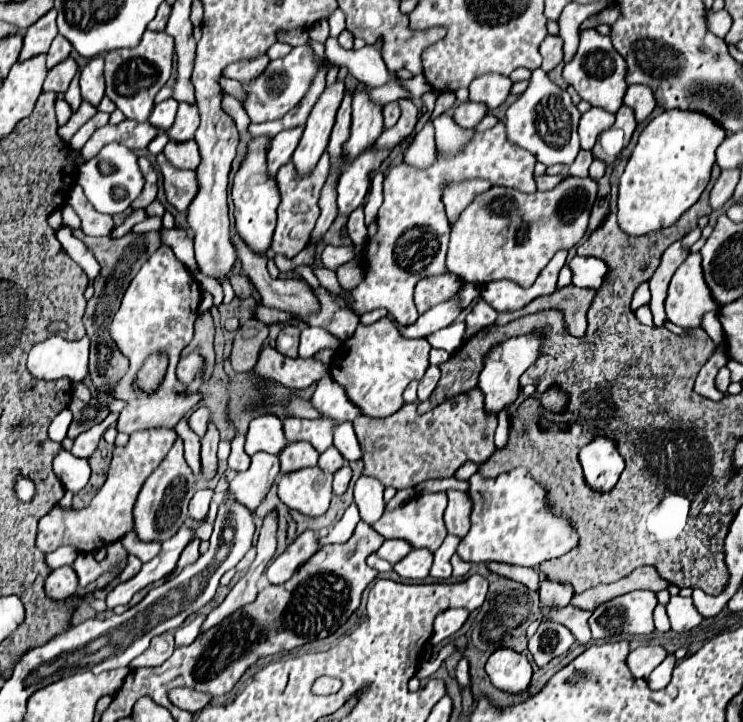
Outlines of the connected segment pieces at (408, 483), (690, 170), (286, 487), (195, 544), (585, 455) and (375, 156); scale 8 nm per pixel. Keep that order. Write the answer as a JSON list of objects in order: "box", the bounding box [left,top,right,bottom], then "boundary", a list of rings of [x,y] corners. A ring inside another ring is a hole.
[{"box":[353,388,497,490],"boundary":[[[477,388],[457,394],[427,414],[417,414],[415,404],[405,404],[397,414],[391,414],[387,418],[369,418],[361,416],[353,420],[355,434],[359,438],[359,446],[363,450],[363,474],[377,478],[383,486],[393,486],[395,490],[401,488],[413,488],[419,482],[425,482],[429,478],[451,478],[453,472],[467,460],[481,464],[489,454],[493,454],[495,444],[493,444],[493,434],[497,428],[497,416],[489,414],[483,406],[481,392]]]},{"box":[619,108,727,236],"boundary":[[[673,108],[673,110],[665,110],[663,114],[655,116],[643,128],[639,142],[619,180],[619,226],[621,230],[631,236],[643,236],[643,234],[675,224],[679,216],[685,210],[689,210],[703,194],[709,182],[709,176],[711,176],[711,166],[715,164],[715,150],[725,138],[727,138],[725,128],[703,112]]]},{"box":[279,466,333,516],"boundary":[[[319,466],[285,472],[279,478],[279,498],[289,508],[295,508],[307,516],[325,514],[331,502],[333,474]]]},{"box":[171,538,199,576],"boundary":[[[193,538],[187,546],[185,546],[185,550],[181,552],[181,558],[179,558],[179,562],[177,562],[177,566],[175,566],[175,570],[171,572],[171,576],[177,576],[185,566],[189,566],[189,564],[193,564],[197,558],[199,558],[199,538]]]},{"box":[579,438,625,492],"boundary":[[[595,438],[585,448],[581,448],[579,462],[583,466],[587,484],[595,492],[613,490],[625,466],[623,458],[615,450],[615,442],[609,438]]]},{"box":[337,148,389,214],"boundary":[[[369,148],[343,170],[337,184],[339,214],[351,214],[363,202],[369,188],[371,172],[375,172],[387,156],[389,152],[373,152]]]}]

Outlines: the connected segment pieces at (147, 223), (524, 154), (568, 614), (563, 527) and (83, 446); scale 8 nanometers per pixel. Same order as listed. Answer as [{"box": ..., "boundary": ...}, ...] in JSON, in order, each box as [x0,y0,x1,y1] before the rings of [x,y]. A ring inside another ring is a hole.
[{"box":[131,217,162,234],"boundary":[[[150,217],[139,224],[136,224],[131,229],[132,233],[144,234],[150,231],[158,231],[162,227],[162,218],[160,217]]]},{"box":[349,124,537,326],"boundary":[[[497,124],[487,132],[477,132],[475,138],[467,144],[467,148],[453,160],[439,158],[427,170],[415,170],[403,161],[393,167],[383,180],[383,204],[377,214],[379,232],[367,240],[367,274],[357,288],[349,290],[349,306],[357,314],[365,314],[375,308],[387,308],[395,322],[405,326],[413,324],[419,317],[413,304],[415,284],[425,276],[443,274],[443,270],[447,270],[445,254],[451,224],[445,214],[443,188],[451,182],[481,178],[497,186],[509,186],[533,194],[537,192],[537,184],[533,178],[535,162],[537,160],[533,158],[533,154],[509,144],[505,138],[503,124]],[[404,233],[405,242],[397,242]]]},{"box":[549,604,591,646],"boundary":[[[569,604],[563,610],[551,612],[549,618],[559,622],[559,624],[563,624],[565,628],[569,628],[571,634],[575,636],[575,640],[585,646],[585,644],[591,642],[591,628],[589,628],[589,622],[587,622],[589,616],[591,616],[591,612],[583,612],[583,610],[579,610],[579,608]]]},{"box":[457,468,577,568],"boundary":[[[515,468],[497,478],[483,478],[477,472],[469,480],[467,494],[473,504],[471,528],[457,548],[457,554],[467,562],[495,560],[535,568],[577,546],[577,534],[569,520],[557,518],[545,508],[545,490],[533,482],[525,468]]]},{"box":[71,414,117,458],"boundary":[[[111,414],[111,416],[107,416],[103,422],[95,424],[91,430],[79,434],[79,436],[75,438],[73,448],[71,448],[71,454],[75,454],[75,456],[83,456],[83,458],[89,458],[89,456],[93,454],[93,450],[97,448],[97,442],[101,440],[103,432],[115,422],[115,418],[117,418],[117,414]]]}]

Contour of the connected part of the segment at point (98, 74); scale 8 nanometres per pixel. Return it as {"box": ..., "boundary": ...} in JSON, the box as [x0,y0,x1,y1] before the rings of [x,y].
{"box":[81,56,105,106],"boundary":[[[95,56],[89,64],[81,70],[81,96],[85,102],[99,106],[101,98],[105,96],[105,80],[103,80],[103,56]]]}

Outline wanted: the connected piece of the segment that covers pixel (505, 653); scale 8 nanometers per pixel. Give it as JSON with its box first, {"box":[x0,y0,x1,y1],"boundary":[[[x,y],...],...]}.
{"box":[485,648,531,694],"boundary":[[[509,648],[495,650],[485,666],[493,686],[501,688],[507,694],[523,694],[529,690],[531,684],[531,664],[529,660]]]}

